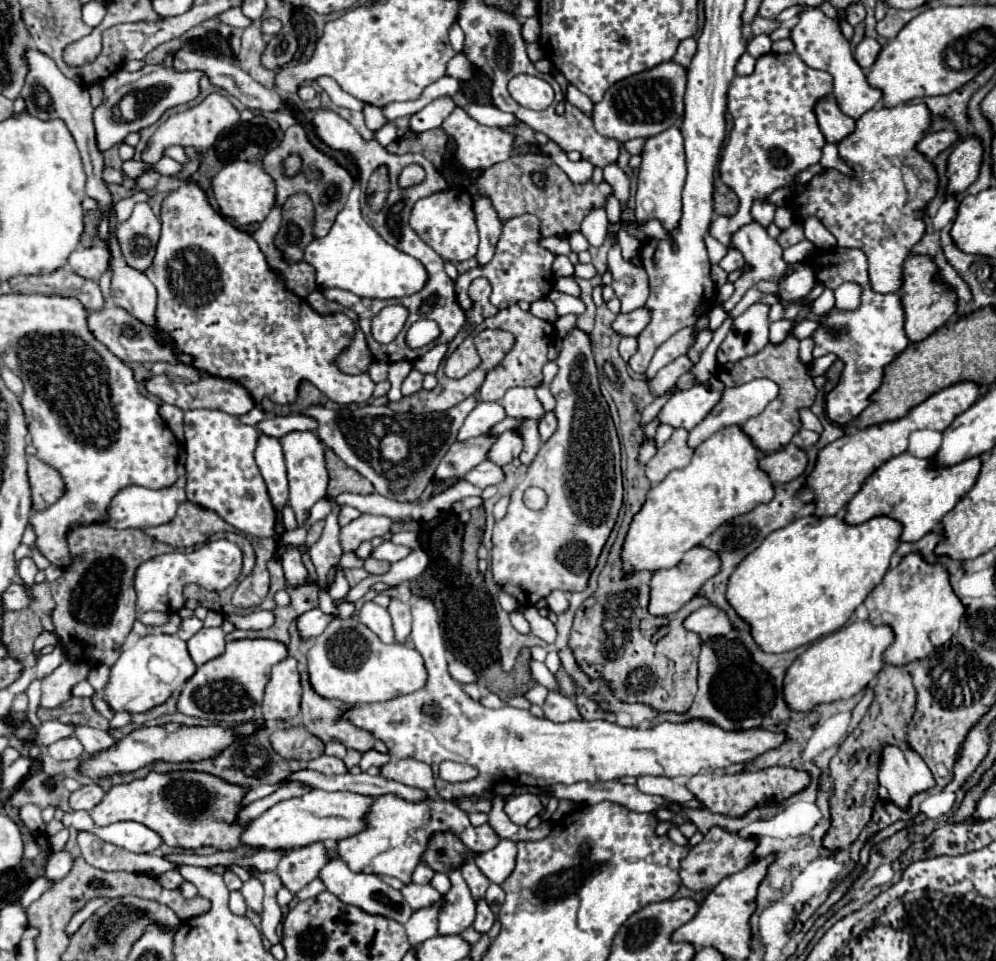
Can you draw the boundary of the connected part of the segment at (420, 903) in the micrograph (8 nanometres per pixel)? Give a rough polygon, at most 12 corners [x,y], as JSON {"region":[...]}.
{"region":[[404,885],[402,895],[414,911],[442,899],[432,885]]}

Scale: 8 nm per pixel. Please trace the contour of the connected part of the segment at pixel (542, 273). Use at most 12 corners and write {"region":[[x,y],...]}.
{"region":[[534,215],[508,219],[494,259],[456,281],[458,305],[472,307],[476,277],[492,285],[498,309],[544,299],[554,255],[538,245]]}

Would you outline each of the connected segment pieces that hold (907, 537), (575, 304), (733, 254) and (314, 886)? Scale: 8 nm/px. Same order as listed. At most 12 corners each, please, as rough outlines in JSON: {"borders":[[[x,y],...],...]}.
{"borders":[[[902,453],[848,503],[846,525],[892,517],[918,541],[974,485],[980,459],[930,469]],[[552,291],[558,317],[568,313],[580,315],[586,311],[578,297]],[[728,249],[728,255],[720,261],[726,273],[744,265],[740,251]],[[320,879],[308,883],[296,893],[298,901],[310,899],[322,893],[326,887]]]}

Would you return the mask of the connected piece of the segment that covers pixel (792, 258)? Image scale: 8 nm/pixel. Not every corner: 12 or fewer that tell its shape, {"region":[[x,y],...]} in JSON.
{"region":[[810,241],[784,249],[782,259],[790,265],[810,259],[816,247]]}

